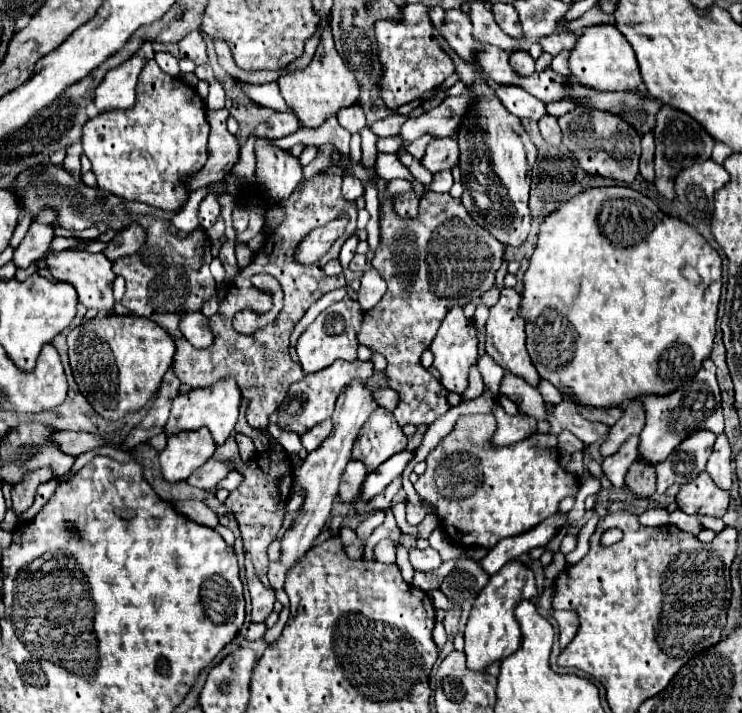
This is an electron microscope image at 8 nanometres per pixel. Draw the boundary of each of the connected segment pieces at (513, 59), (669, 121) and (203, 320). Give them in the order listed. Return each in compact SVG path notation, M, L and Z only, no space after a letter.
M522 50L510 54L510 66L520 76L530 76L534 72L534 60L530 58L528 52L522 52Z
M662 106L656 118L656 128L654 128L654 140L656 140L656 158L654 158L654 172L656 172L656 190L660 196L666 200L674 200L674 178L678 172L690 168L696 162L704 162L710 158L714 140L690 118L688 114L682 114L680 110L674 110L670 106Z
M188 312L180 320L180 332L194 348L206 348L212 342L212 330L208 318L202 312Z

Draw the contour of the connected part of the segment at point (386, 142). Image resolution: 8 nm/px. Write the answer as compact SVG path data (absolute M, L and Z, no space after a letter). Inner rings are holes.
M394 136L394 138L378 138L378 152L388 152L388 154L398 154L404 150L404 140Z

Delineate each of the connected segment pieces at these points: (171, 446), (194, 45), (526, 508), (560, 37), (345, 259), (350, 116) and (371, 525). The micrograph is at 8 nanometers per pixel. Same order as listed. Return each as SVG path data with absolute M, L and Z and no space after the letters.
M196 430L190 434L174 434L168 438L166 448L160 452L162 474L168 482L188 480L188 476L202 466L216 450L208 430Z
M198 30L190 32L184 40L180 40L180 58L190 58L194 64L208 64L206 42Z
M492 414L460 416L454 424L454 430L444 436L444 440L440 440L440 444L428 454L428 470L414 484L418 496L436 506L436 514L446 536L462 548L492 548L502 538L524 534L548 516L556 514L562 498L576 496L578 492L578 478L564 472L564 468L558 464L558 454L554 454L556 438L552 434L532 434L510 446L494 446L494 428L496 422Z
M552 32L548 34L548 38L540 40L540 46L542 46L542 52L548 52L552 56L558 56L562 50L572 50L576 46L576 40L578 36L574 32Z
M352 234L352 236L344 242L344 246L342 246L342 250L340 250L340 264L342 264L342 268L348 268L348 262L352 260L352 256L354 256L354 252L356 252L356 244L358 244L356 234Z
M348 106L344 110L338 112L338 122L348 130L348 132L360 132L362 128L366 128L366 118L362 108L356 106Z
M381 510L363 520L355 530L358 538L366 540L384 520L385 514Z

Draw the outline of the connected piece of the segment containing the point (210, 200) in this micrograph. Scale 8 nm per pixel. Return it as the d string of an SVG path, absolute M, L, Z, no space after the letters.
M212 192L208 194L202 204L200 204L200 210L198 210L198 218L200 218L200 226L204 230L208 230L220 216L220 204L218 204L218 196Z

